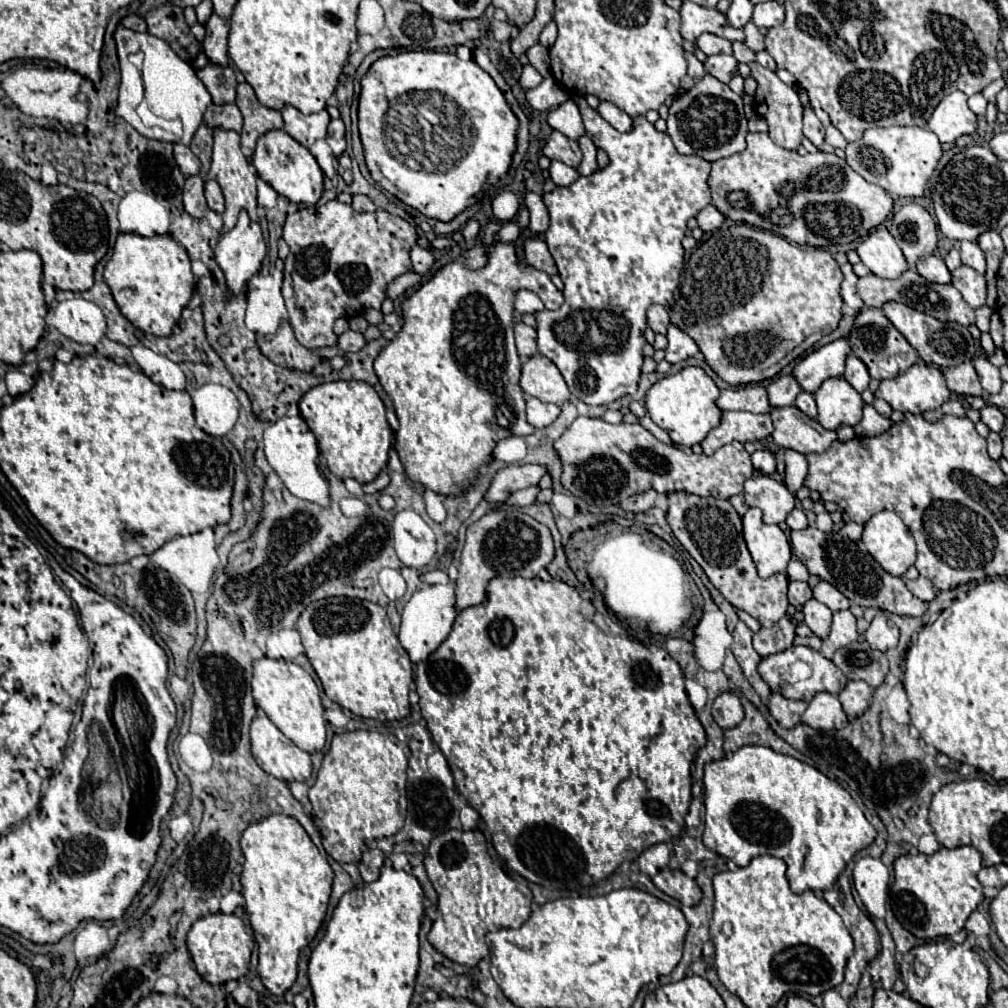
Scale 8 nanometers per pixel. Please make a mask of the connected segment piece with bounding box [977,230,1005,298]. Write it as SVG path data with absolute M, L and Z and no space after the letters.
M989 230L989 232L983 232L977 238L977 246L985 252L985 258L987 258L987 274L985 274L985 278L989 282L989 298L997 298L997 294L995 294L995 276L997 276L1001 258L1005 254L1003 240L995 230Z

